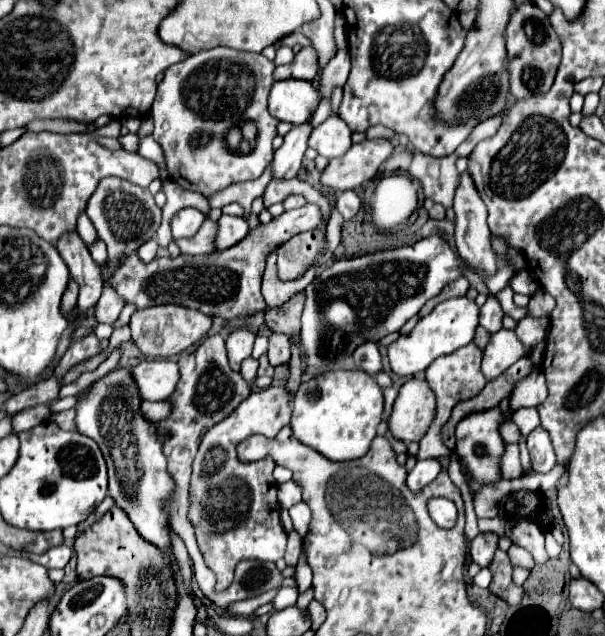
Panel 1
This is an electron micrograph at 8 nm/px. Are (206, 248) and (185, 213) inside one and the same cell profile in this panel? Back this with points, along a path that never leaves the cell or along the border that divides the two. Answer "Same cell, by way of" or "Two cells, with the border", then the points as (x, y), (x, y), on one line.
Two cells, with the border (175, 241), (194, 236), (206, 219)

